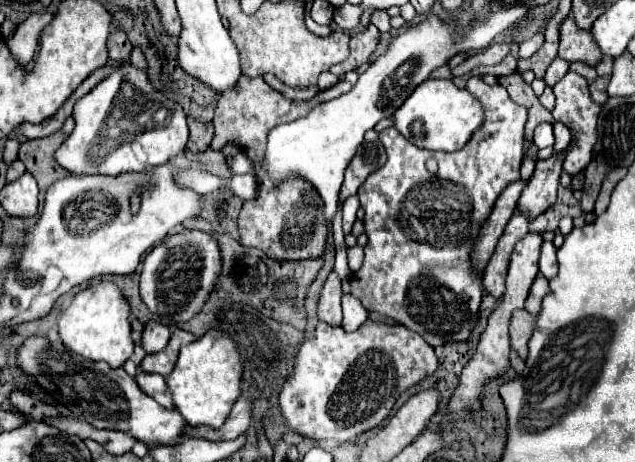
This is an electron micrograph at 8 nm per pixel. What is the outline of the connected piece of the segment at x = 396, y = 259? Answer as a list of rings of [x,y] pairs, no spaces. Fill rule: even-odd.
[[[472,76],[466,84],[466,90],[484,106],[484,124],[472,134],[472,138],[466,142],[466,146],[462,150],[456,150],[456,152],[428,152],[424,148],[416,148],[414,144],[410,144],[402,134],[398,134],[396,128],[386,128],[380,132],[380,142],[384,144],[384,150],[386,150],[386,164],[382,168],[378,168],[376,172],[372,172],[366,182],[360,186],[358,190],[358,196],[360,196],[360,204],[362,208],[366,210],[366,216],[364,216],[364,228],[366,228],[366,236],[368,236],[368,244],[364,248],[366,256],[364,256],[364,264],[362,268],[352,276],[352,296],[356,296],[362,306],[368,310],[368,312],[380,312],[382,316],[386,318],[392,318],[396,320],[398,324],[418,332],[430,346],[440,346],[440,344],[448,344],[448,342],[462,342],[470,336],[474,324],[478,322],[478,308],[480,308],[480,300],[482,300],[482,280],[478,274],[472,272],[472,266],[470,266],[470,250],[478,238],[478,232],[482,228],[482,224],[486,222],[486,218],[490,216],[492,208],[494,208],[494,202],[496,198],[502,194],[502,190],[516,182],[520,178],[520,164],[522,164],[522,140],[524,140],[524,124],[526,124],[526,108],[512,102],[508,92],[500,86],[500,84],[494,84],[494,86],[488,86],[482,82],[480,76]],[[428,158],[436,158],[438,160],[438,172],[436,174],[430,174],[426,170],[426,160]],[[428,270],[438,270],[436,276],[428,276]]]

